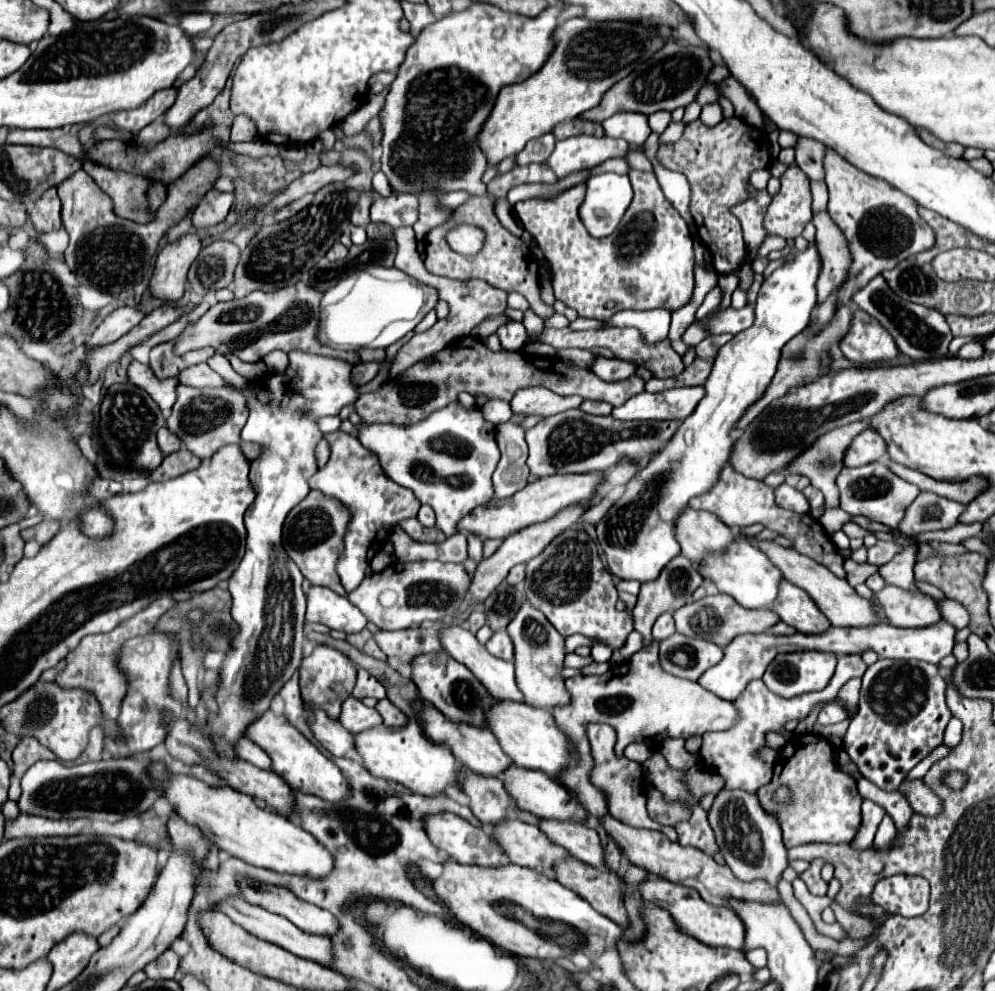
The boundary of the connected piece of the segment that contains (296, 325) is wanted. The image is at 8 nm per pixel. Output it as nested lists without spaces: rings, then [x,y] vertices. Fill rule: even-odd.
[[[298,282],[292,286],[284,286],[276,292],[256,290],[240,300],[218,302],[196,324],[190,324],[182,332],[182,336],[176,342],[176,352],[184,354],[188,350],[212,346],[220,354],[232,352],[244,362],[258,362],[272,350],[302,350],[330,358],[344,358],[346,362],[358,364],[360,356],[356,350],[340,352],[328,346],[320,346],[320,342],[316,342],[316,326],[320,324],[320,300],[322,292],[304,282]]]

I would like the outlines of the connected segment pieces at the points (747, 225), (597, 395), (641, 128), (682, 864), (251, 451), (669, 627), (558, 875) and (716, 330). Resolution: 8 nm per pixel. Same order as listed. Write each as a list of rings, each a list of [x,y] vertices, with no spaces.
[[[760,190],[748,202],[742,202],[742,204],[736,204],[736,206],[730,208],[730,212],[742,224],[744,242],[746,242],[748,258],[750,260],[754,260],[758,256],[758,248],[764,242],[764,238],[768,236],[768,232],[764,230],[764,210],[768,208],[768,202],[770,200],[772,198],[768,196],[768,192],[766,190]]]
[[[466,336],[452,346],[436,352],[436,362],[432,366],[424,366],[424,362],[414,364],[404,374],[380,386],[376,392],[362,394],[356,402],[356,414],[362,418],[362,424],[368,422],[392,422],[396,426],[410,426],[416,424],[428,414],[448,406],[448,402],[458,400],[460,392],[468,392],[472,396],[486,396],[488,400],[504,400],[510,402],[516,390],[528,386],[544,386],[554,390],[556,394],[570,396],[578,394],[584,400],[602,400],[612,406],[624,404],[634,394],[644,392],[644,378],[632,374],[630,378],[606,382],[598,378],[588,368],[578,368],[572,364],[562,362],[560,358],[538,358],[526,352],[492,352],[488,350],[478,338]]]
[[[620,112],[602,122],[604,134],[612,138],[624,138],[630,144],[642,146],[650,136],[648,116],[638,112]]]
[[[604,814],[604,818],[598,818],[600,824],[604,826],[604,830],[608,830],[608,834],[612,834],[612,838],[616,838],[616,842],[620,842],[620,850],[624,850],[624,856],[630,860],[630,864],[636,864],[640,868],[644,868],[648,874],[656,874],[664,880],[694,888],[700,892],[700,896],[714,904],[714,906],[726,906],[726,898],[742,898],[742,900],[756,900],[756,902],[776,902],[780,900],[778,888],[770,886],[764,880],[756,880],[756,882],[742,882],[736,876],[732,876],[732,870],[728,866],[720,866],[716,864],[716,860],[708,854],[702,854],[696,848],[690,846],[680,846],[678,842],[670,842],[662,832],[654,832],[654,830],[640,830],[640,828],[632,828],[632,826],[624,826],[620,820],[612,818],[610,814]]]
[[[180,384],[178,400],[172,408],[170,418],[166,420],[166,426],[198,458],[210,458],[216,450],[220,450],[226,444],[240,444],[240,448],[244,450],[244,456],[248,460],[256,460],[260,456],[260,446],[256,446],[254,442],[244,442],[240,438],[240,430],[244,428],[246,418],[248,418],[248,404],[244,394],[240,394],[240,390],[232,386],[194,388],[194,386]]]
[[[660,616],[652,628],[652,634],[654,634],[654,640],[664,640],[668,636],[672,636],[676,630],[674,630],[674,622],[672,622],[672,616]]]
[[[572,856],[564,858],[564,862],[560,862],[560,866],[552,870],[552,874],[562,886],[568,886],[568,890],[588,900],[596,912],[604,914],[606,918],[612,918],[624,928],[628,926],[626,908],[618,904],[622,888],[618,874],[612,874],[604,868],[588,866],[586,862],[580,862]]]
[[[748,304],[740,310],[734,310],[732,306],[730,308],[724,308],[724,310],[718,310],[714,316],[708,318],[706,322],[706,332],[710,336],[716,336],[716,334],[732,334],[736,336],[738,332],[746,330],[752,326],[752,320],[754,320],[754,306]]]

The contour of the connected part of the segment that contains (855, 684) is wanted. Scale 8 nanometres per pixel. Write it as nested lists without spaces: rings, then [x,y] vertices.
[[[850,678],[848,684],[844,684],[844,688],[840,690],[840,698],[846,702],[848,708],[856,710],[858,706],[858,692],[860,692],[860,684],[862,684],[862,678]]]

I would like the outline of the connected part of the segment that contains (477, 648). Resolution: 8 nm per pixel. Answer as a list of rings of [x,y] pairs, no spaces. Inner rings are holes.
[[[450,626],[450,628],[442,628],[440,630],[440,644],[444,646],[444,650],[460,664],[464,664],[484,686],[486,690],[494,696],[494,698],[508,698],[508,700],[516,700],[516,702],[522,702],[522,692],[518,690],[516,686],[516,680],[514,680],[514,664],[512,662],[504,662],[500,658],[494,658],[484,644],[480,644],[476,640],[476,636],[468,630],[468,628],[462,628],[462,626]]]

